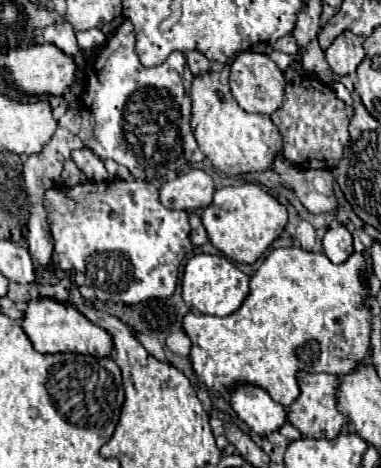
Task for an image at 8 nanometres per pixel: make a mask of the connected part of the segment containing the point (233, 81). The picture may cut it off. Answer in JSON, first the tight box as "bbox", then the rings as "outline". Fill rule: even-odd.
{"bbox":[229,51,285,115],"outline":[[[245,51],[245,53],[237,55],[235,61],[233,61],[233,65],[231,65],[229,85],[231,85],[233,97],[237,99],[237,103],[241,105],[241,109],[245,109],[247,113],[271,115],[273,111],[277,111],[283,105],[285,77],[283,77],[281,69],[267,55],[263,55],[263,53]]]}

